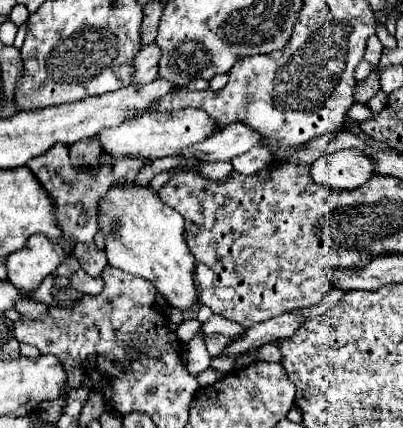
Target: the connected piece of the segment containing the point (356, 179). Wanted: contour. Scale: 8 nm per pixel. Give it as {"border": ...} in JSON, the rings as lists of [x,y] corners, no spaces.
{"border":[[[343,149],[339,153],[323,155],[315,163],[311,163],[311,177],[317,183],[333,189],[355,189],[359,185],[365,185],[365,181],[369,181],[369,177],[373,175],[375,175],[375,159],[363,151],[355,153],[355,149]]]}

